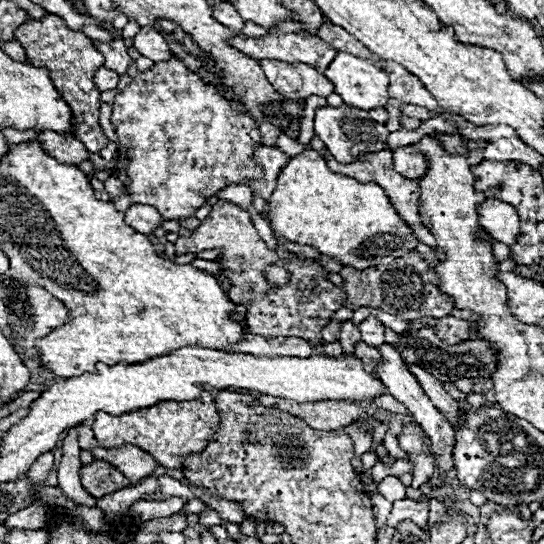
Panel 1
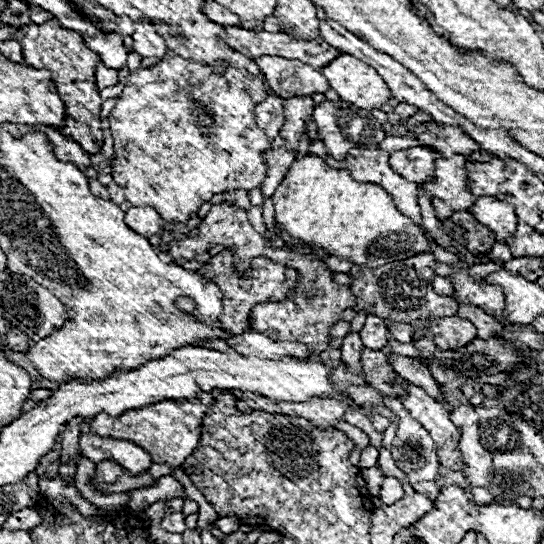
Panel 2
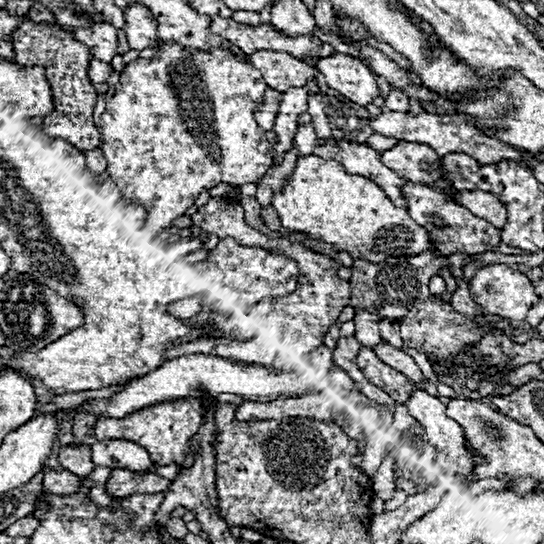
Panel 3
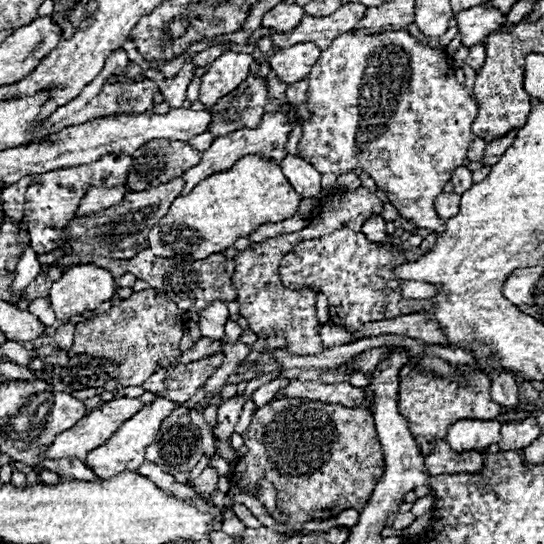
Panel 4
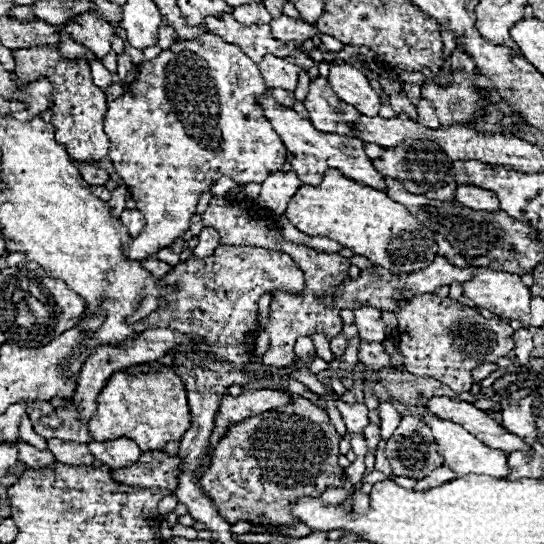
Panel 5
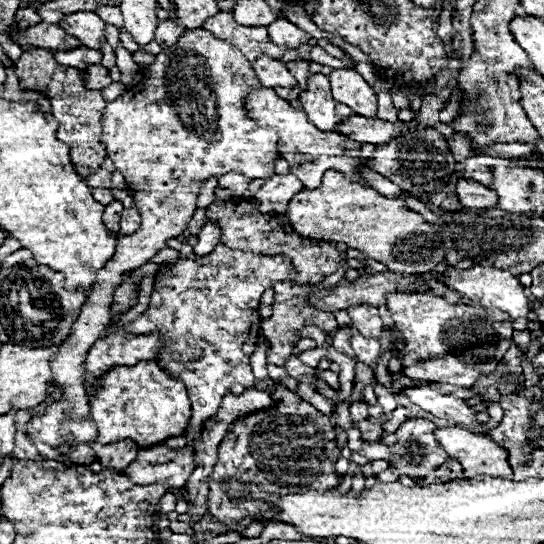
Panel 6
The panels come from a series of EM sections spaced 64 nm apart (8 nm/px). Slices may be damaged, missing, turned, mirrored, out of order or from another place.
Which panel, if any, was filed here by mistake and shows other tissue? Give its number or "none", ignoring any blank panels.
none

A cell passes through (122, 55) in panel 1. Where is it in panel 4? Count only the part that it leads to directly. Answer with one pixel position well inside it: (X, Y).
(474, 23)

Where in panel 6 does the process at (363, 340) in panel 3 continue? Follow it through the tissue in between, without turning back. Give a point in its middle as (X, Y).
(365, 318)

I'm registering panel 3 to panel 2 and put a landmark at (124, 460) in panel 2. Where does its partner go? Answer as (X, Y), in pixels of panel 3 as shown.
(129, 465)

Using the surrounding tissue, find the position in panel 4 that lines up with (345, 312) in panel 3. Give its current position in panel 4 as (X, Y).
(235, 308)

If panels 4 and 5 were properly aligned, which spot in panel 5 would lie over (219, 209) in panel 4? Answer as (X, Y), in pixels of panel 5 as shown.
(363, 218)

